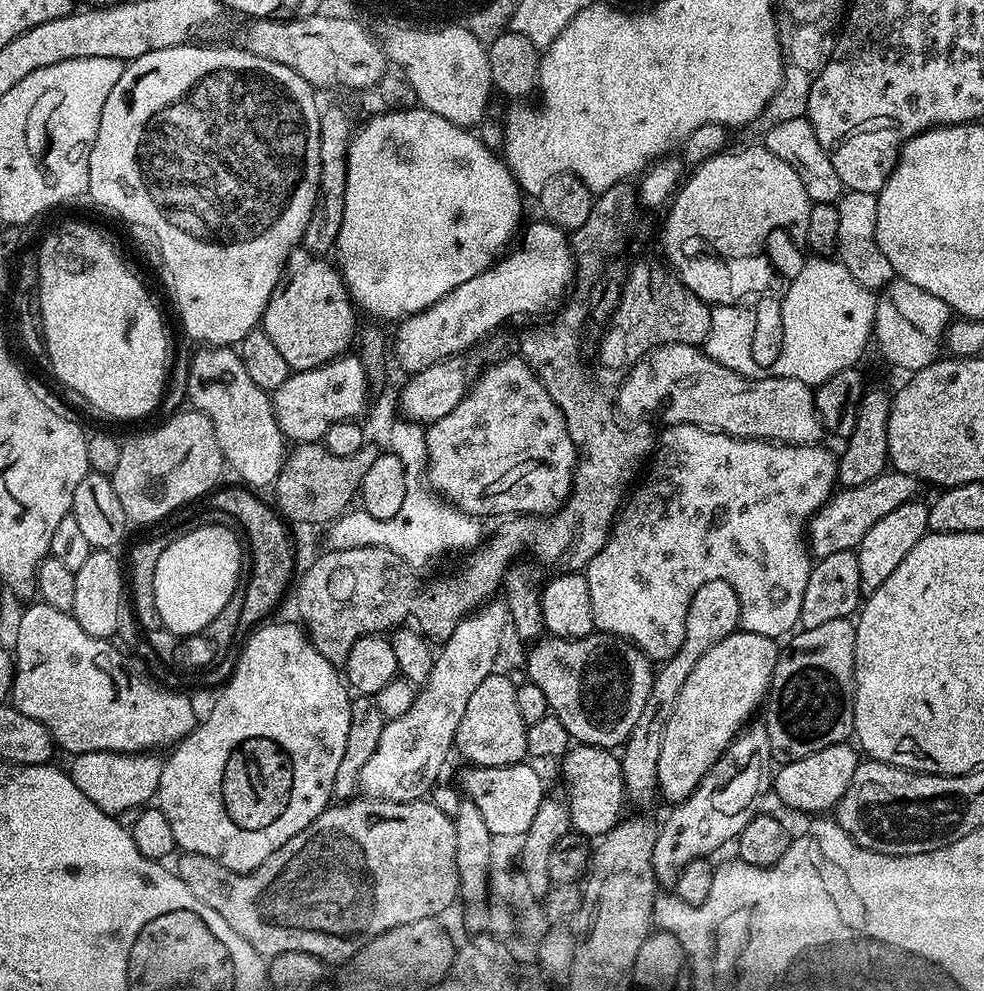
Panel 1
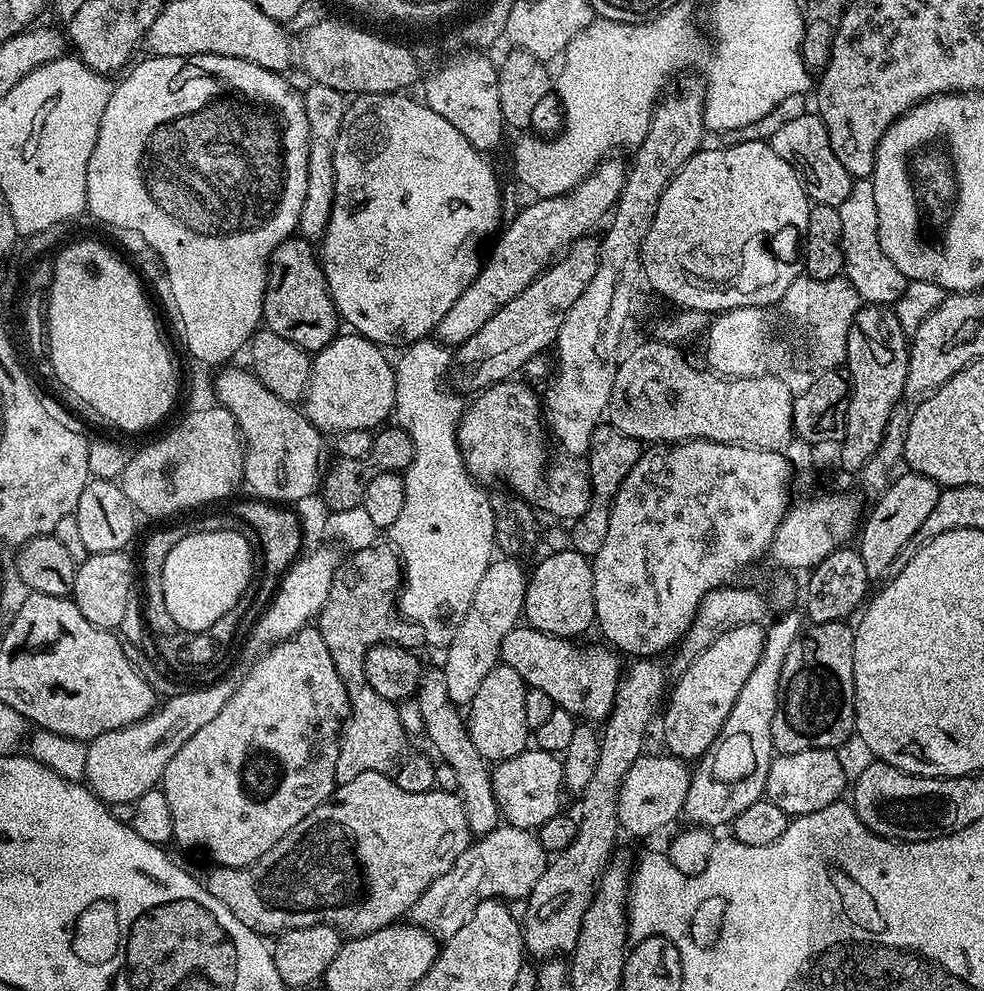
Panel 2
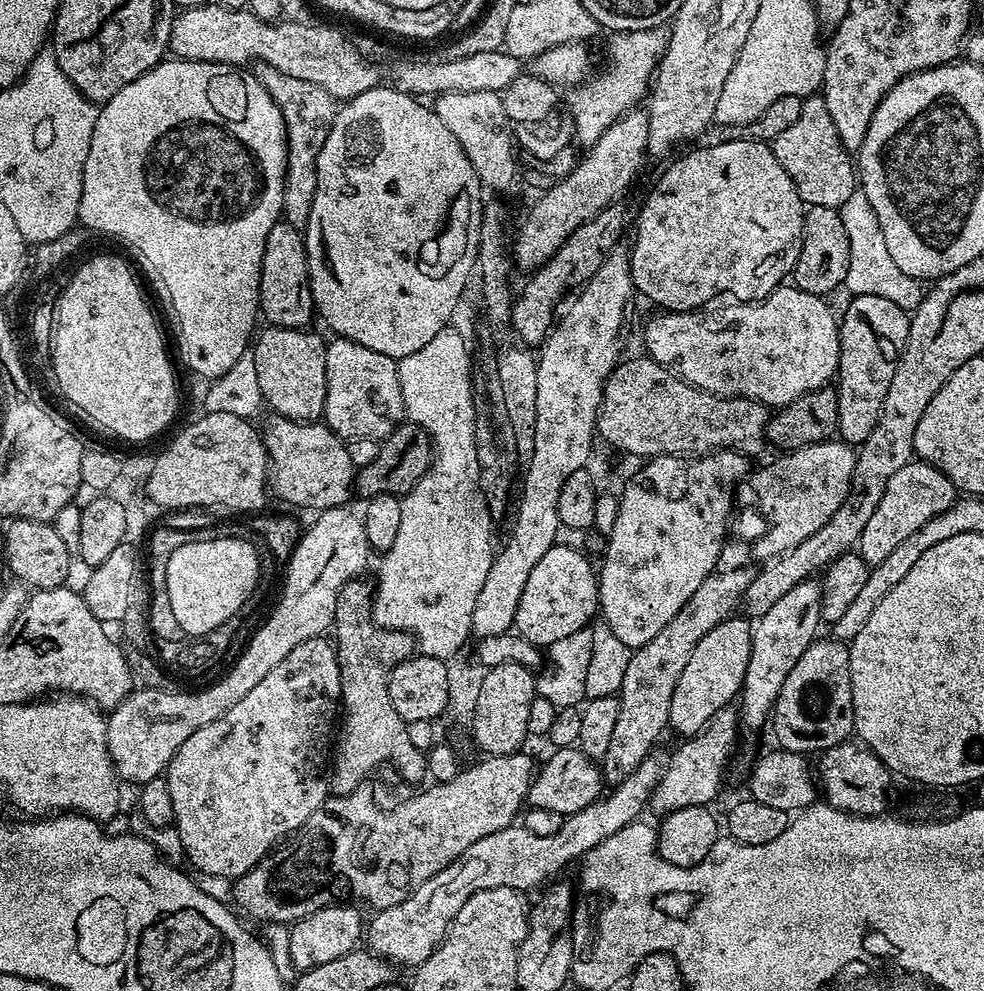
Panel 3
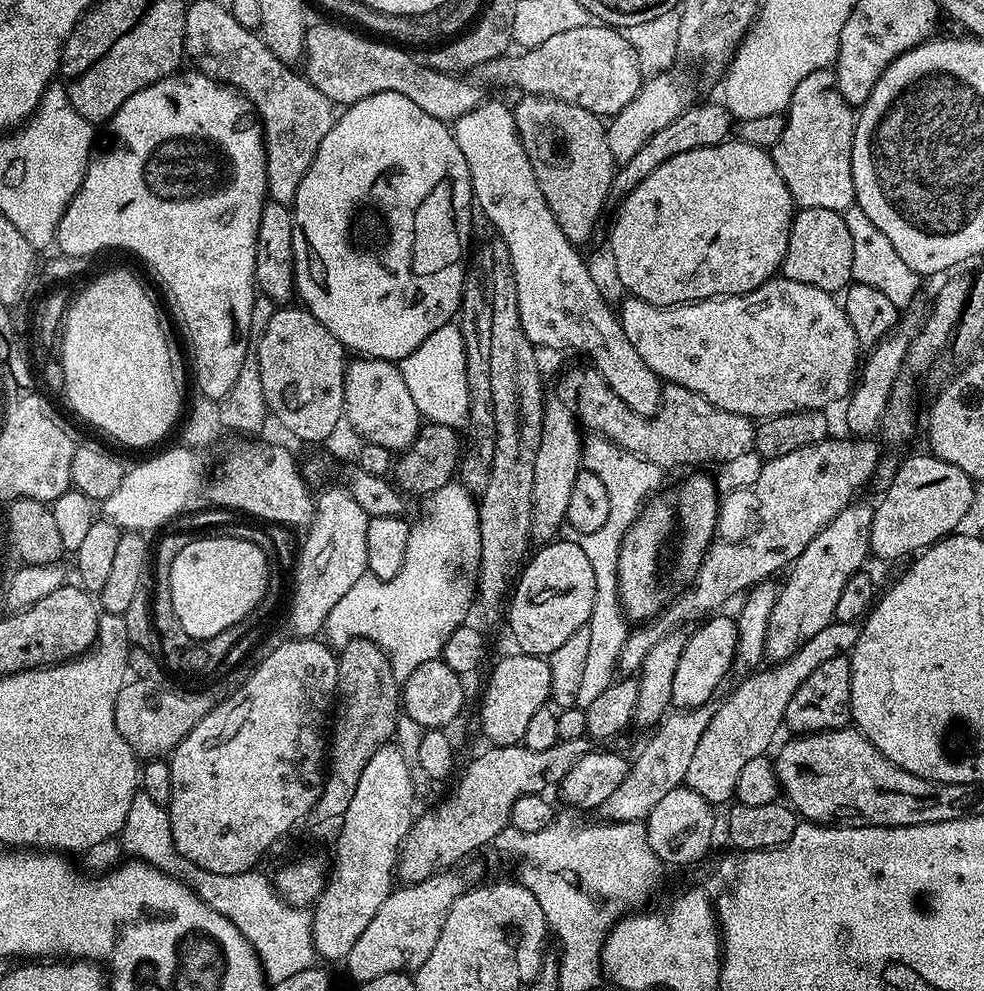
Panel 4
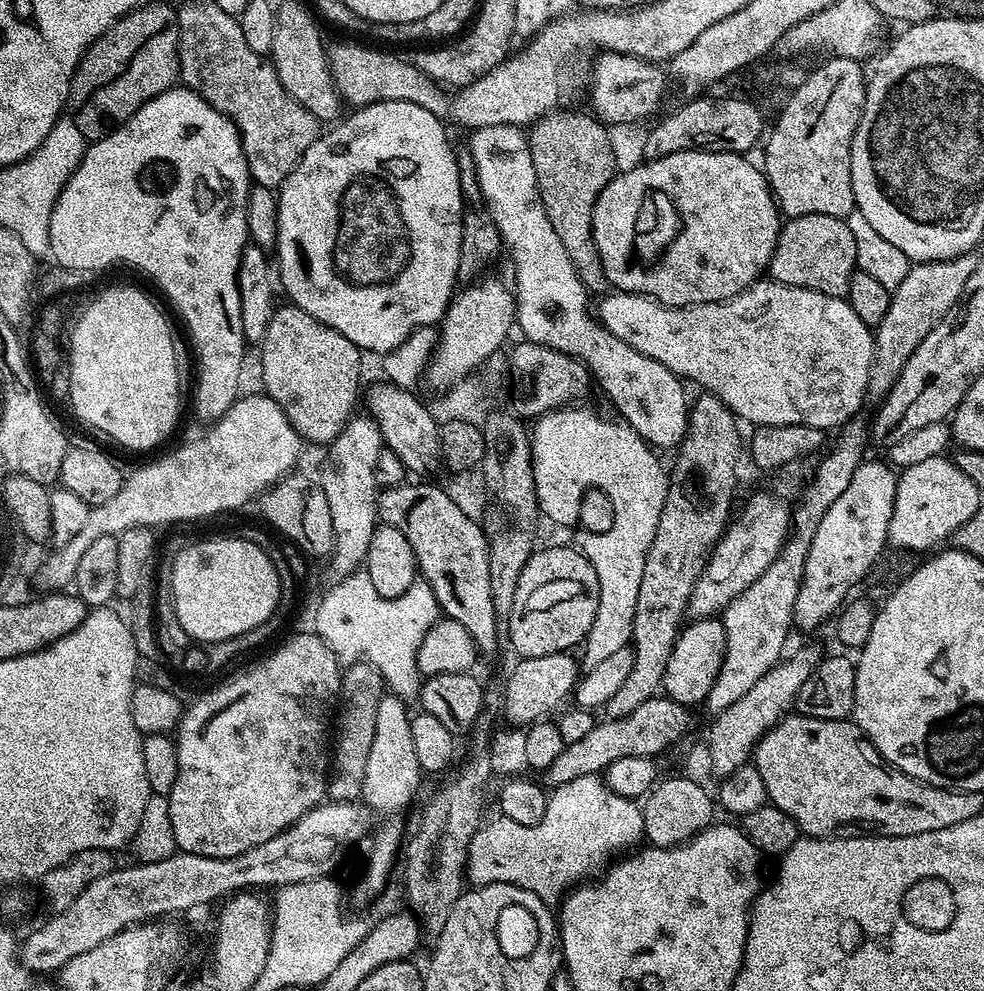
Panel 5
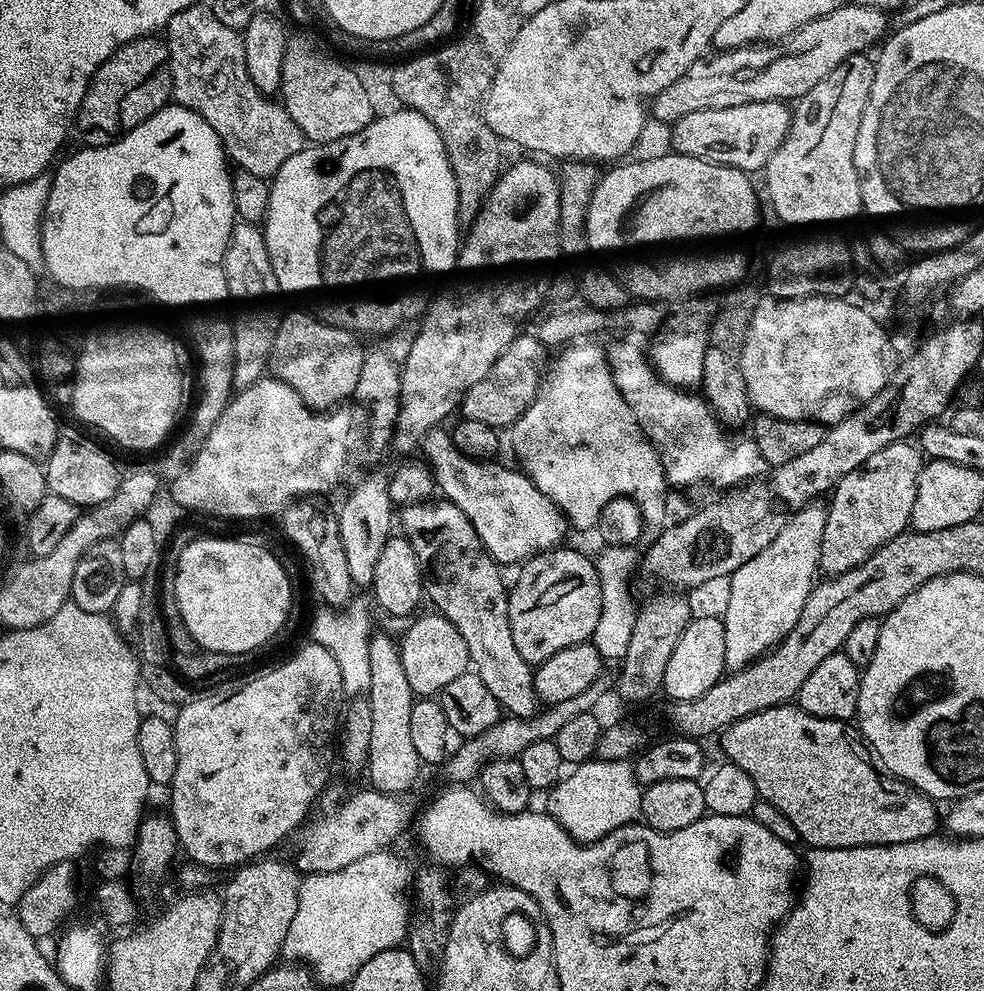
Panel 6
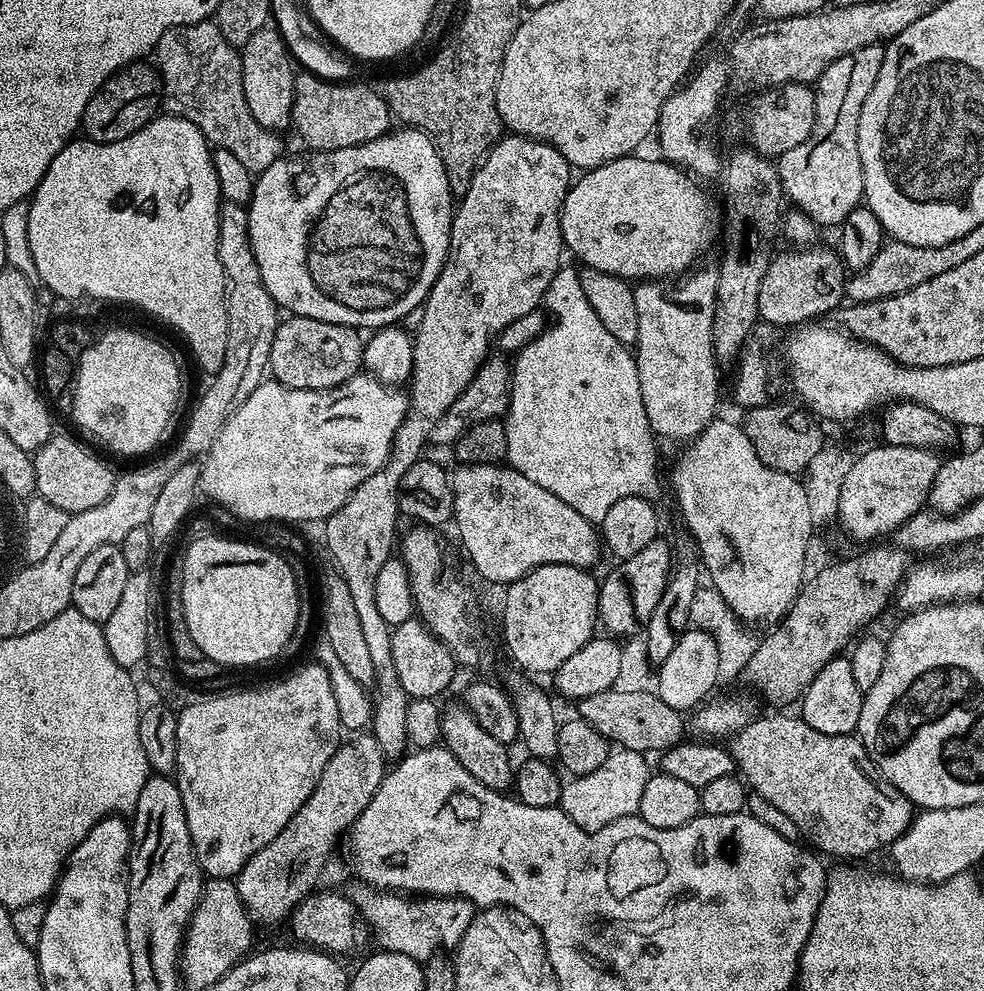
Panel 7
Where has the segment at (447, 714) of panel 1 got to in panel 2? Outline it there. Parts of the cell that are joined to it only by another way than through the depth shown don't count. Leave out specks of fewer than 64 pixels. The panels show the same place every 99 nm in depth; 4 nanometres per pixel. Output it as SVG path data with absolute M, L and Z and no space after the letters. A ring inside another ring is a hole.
M496 558L491 566L482 574L482 582L478 582L478 590L474 590L474 598L466 610L466 614L461 616L459 624L456 625L456 632L452 635L452 643L447 645L448 657L442 661L444 677L446 678L446 690L453 704L457 706L471 705L474 694L478 694L478 686L482 686L482 678L490 674L490 670L495 668L500 659L500 647L502 638L510 634L510 630L517 627L524 610L524 595L528 585L529 573L524 572L524 568L516 558Z

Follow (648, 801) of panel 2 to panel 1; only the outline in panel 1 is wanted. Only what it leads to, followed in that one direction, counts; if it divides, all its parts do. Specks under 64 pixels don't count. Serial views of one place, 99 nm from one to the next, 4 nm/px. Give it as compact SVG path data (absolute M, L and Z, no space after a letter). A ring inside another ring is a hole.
M576 742L562 757L564 776L568 779L568 814L570 824L581 836L599 838L616 825L625 811L624 775L620 773L620 758L613 749L599 748L596 744Z

